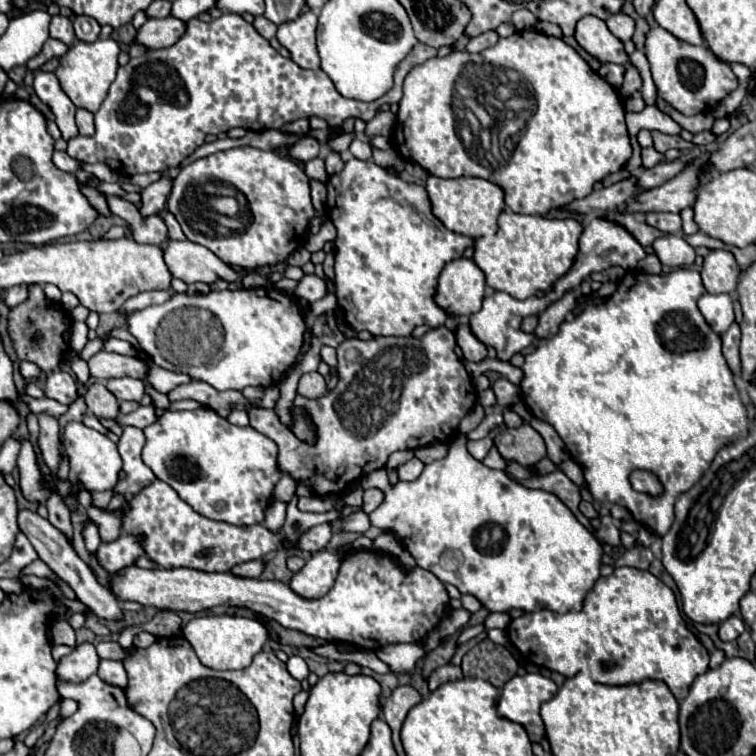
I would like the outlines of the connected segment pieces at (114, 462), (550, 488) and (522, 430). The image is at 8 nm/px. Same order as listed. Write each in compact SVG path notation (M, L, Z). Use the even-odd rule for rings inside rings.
M69 422L65 426L65 444L63 444L63 452L67 450L69 462L71 462L71 470L69 470L69 480L75 482L83 482L87 490L109 490L117 484L117 474L123 468L117 444L111 442L107 436L103 436L101 432L87 428L83 422Z
M555 470L551 474L545 474L545 476L533 476L529 480L517 480L521 484L525 484L527 488L541 488L541 490L547 490L551 494L555 494L565 506L569 506L576 518L587 529L593 529L590 520L585 518L579 510L579 500L581 500L581 494L579 494L579 488L563 474L563 470Z
M523 424L517 430L507 430L507 434L511 434L509 444L495 438L495 446L505 460L513 460L521 466L535 466L541 458L545 458L545 442L533 426Z

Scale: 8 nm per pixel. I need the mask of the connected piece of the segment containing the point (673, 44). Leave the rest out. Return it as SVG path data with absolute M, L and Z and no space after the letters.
M655 26L647 32L645 56L651 64L657 94L685 116L705 112L711 106L715 108L729 92L733 92L739 86L739 80L733 74L731 66L727 62L717 60L705 44L693 46L689 42L683 42L661 26Z

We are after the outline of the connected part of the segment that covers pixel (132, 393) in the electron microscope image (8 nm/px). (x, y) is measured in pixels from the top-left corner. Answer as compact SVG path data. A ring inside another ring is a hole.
M111 378L109 382L105 382L105 388L119 400L131 400L131 402L139 402L145 394L143 390L143 382L135 380L135 378Z

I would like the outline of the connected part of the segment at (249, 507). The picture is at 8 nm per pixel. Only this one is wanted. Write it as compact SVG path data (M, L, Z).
M209 408L183 412L165 410L165 414L143 432L147 436L143 462L195 512L235 526L263 522L267 500L271 500L273 486L281 478L275 462L277 444L273 440L251 426L233 426Z

